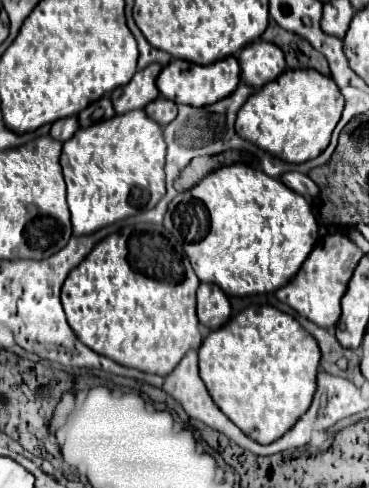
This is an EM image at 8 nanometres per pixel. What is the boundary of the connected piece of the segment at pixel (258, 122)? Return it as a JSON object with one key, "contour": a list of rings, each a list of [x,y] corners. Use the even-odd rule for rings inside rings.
{"contour":[[[286,71],[274,83],[250,95],[238,111],[236,133],[286,163],[304,163],[318,157],[330,143],[332,131],[340,121],[344,97],[330,77],[318,71]]]}

